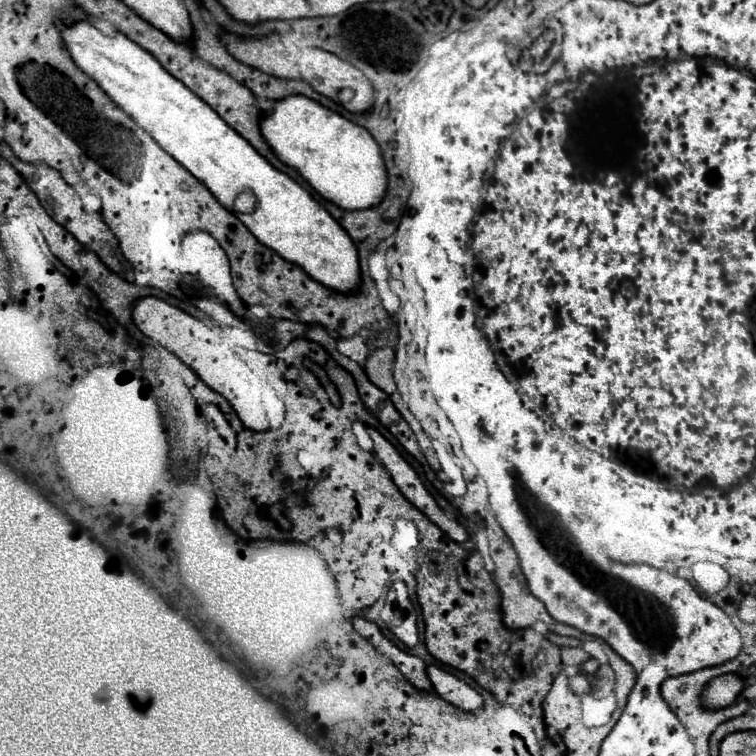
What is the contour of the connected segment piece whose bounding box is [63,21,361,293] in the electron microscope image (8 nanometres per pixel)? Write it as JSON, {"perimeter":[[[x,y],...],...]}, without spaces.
{"perimeter":[[[79,21],[71,27],[63,29],[65,45],[77,63],[81,71],[85,71],[111,99],[117,107],[121,107],[139,127],[143,127],[159,145],[165,149],[175,161],[179,161],[197,181],[201,181],[211,193],[217,197],[217,201],[233,211],[233,199],[237,193],[249,189],[255,193],[259,207],[255,213],[241,215],[235,213],[243,225],[269,249],[275,249],[285,261],[291,261],[293,265],[299,265],[309,277],[315,277],[321,285],[335,289],[337,293],[349,293],[359,289],[361,281],[361,267],[359,267],[359,255],[353,239],[347,235],[347,231],[301,187],[297,185],[289,175],[277,171],[265,157],[261,157],[235,129],[231,129],[205,101],[201,101],[191,89],[187,89],[179,79],[169,75],[161,63],[141,49],[137,43],[127,39],[123,33],[117,33],[115,37],[103,35],[99,29],[95,29],[89,21]]]}

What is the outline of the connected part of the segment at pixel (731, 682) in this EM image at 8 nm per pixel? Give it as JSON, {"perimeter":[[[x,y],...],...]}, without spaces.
{"perimeter":[[[721,675],[713,679],[707,689],[703,691],[703,703],[707,709],[721,709],[731,705],[741,689],[745,687],[745,681],[735,675]]]}

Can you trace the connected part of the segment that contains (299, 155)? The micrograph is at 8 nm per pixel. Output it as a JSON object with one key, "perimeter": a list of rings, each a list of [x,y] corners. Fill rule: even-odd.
{"perimeter":[[[303,95],[275,101],[273,109],[269,117],[261,119],[265,141],[281,162],[297,169],[321,197],[345,211],[371,209],[383,201],[387,171],[379,145],[367,129]]]}

